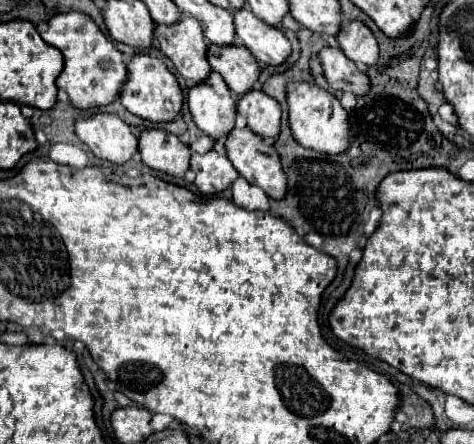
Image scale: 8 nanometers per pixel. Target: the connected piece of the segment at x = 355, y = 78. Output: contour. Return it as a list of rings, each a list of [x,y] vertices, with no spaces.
[[[325,46],[319,54],[323,76],[333,90],[349,90],[353,94],[365,94],[369,90],[369,78],[357,68],[357,64],[345,58],[341,48]]]

